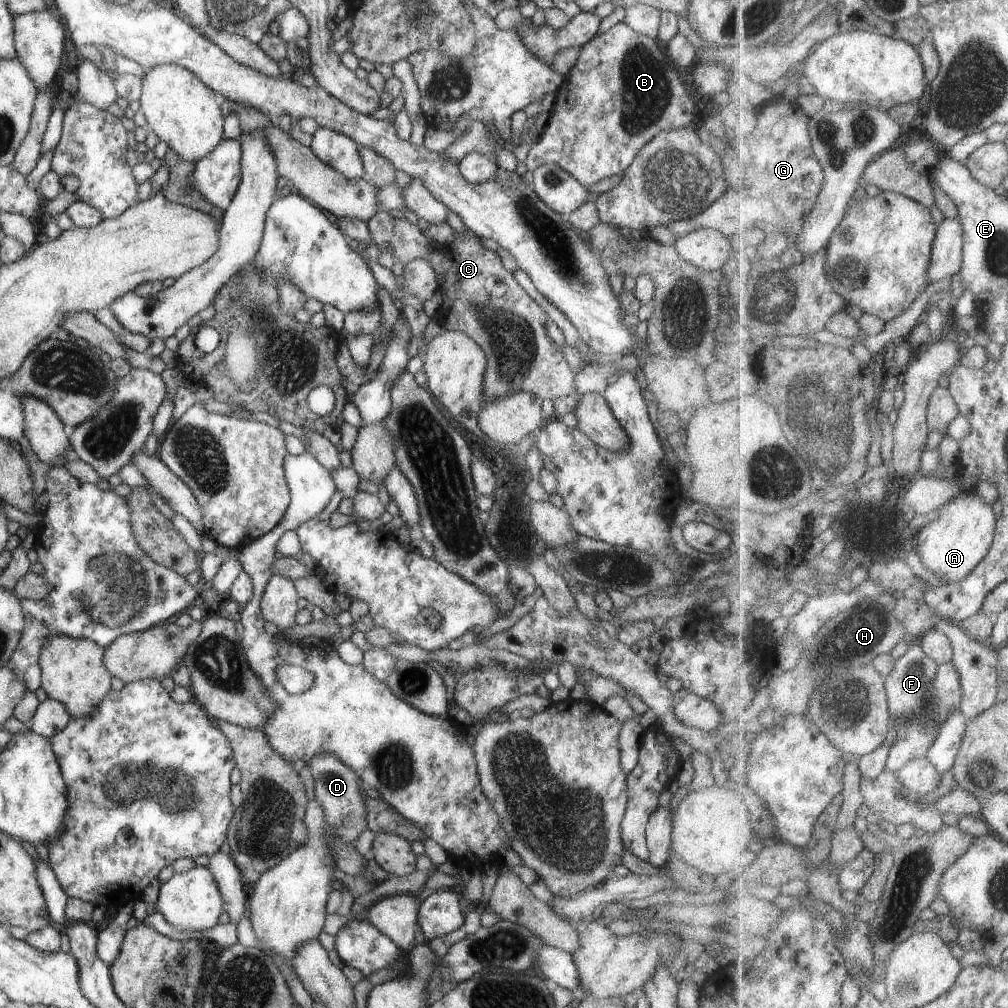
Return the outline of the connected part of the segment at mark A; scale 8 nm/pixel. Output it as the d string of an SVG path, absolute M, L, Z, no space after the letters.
M978 492L962 495L952 499L940 510L941 515L919 534L916 551L924 566L943 577L948 583L966 580L990 554L998 530L999 518Z

